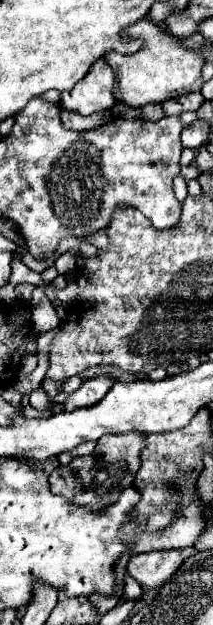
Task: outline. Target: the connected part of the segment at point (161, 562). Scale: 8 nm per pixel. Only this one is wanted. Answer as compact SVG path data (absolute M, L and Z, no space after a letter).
M194 547L188 549L170 549L170 551L152 551L152 553L142 553L134 555L128 561L128 575L134 577L140 585L160 591L166 581L178 571L182 561L186 557L192 557L196 553Z

